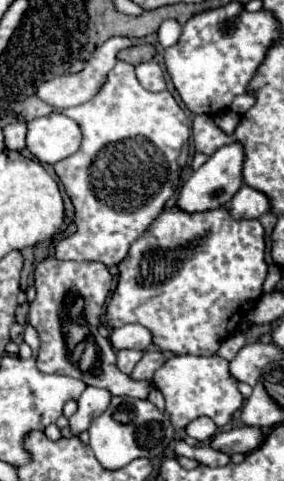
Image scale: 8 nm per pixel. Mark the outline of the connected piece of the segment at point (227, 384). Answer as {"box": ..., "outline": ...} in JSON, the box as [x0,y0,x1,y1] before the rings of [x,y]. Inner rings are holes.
{"box":[153,355,243,429],"outline":[[[171,355],[167,357],[165,365],[153,375],[153,383],[165,395],[165,411],[175,429],[187,427],[191,419],[197,419],[201,415],[211,417],[219,427],[223,427],[243,405],[243,397],[237,389],[237,379],[229,373],[229,363],[219,355]]]}

